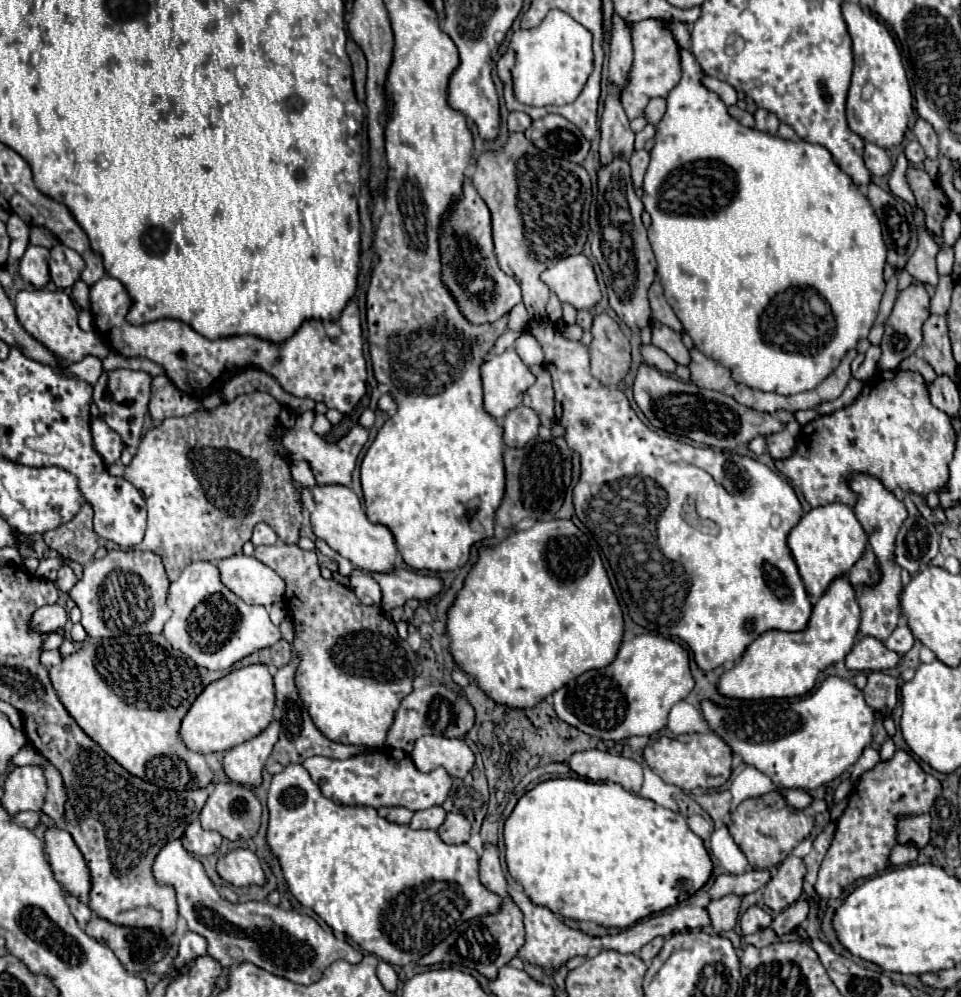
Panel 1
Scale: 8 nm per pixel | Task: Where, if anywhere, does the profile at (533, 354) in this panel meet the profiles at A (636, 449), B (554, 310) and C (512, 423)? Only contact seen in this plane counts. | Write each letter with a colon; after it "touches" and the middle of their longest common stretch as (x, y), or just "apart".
A: touches (538, 343)
B: apart
C: apart

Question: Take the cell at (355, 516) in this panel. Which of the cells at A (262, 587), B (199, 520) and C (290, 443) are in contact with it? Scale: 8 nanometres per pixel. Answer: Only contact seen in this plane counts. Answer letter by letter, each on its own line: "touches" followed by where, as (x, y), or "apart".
A: apart
B: touches (301, 501)
C: touches (332, 484)

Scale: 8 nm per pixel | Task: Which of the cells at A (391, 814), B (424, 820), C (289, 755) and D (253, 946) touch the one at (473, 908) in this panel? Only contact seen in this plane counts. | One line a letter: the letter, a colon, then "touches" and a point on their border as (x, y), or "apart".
A: touches (390, 820)
B: touches (421, 829)
C: touches (293, 763)
D: touches (354, 944)

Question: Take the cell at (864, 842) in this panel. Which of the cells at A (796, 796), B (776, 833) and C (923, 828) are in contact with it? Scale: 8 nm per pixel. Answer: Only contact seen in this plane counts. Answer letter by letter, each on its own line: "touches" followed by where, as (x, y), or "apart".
A: apart
B: apart
C: touches (904, 818)

